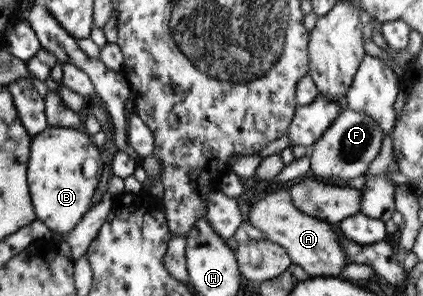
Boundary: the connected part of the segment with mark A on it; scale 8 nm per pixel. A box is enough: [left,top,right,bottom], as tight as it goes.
[248,190,351,277]

